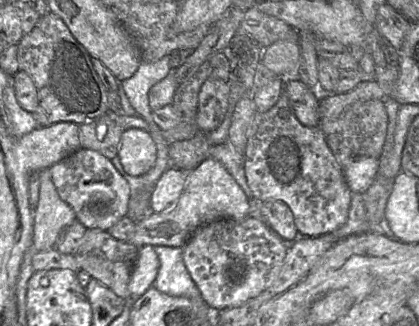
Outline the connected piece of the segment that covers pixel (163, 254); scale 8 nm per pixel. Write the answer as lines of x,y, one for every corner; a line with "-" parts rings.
164,245
153,247
159,260
153,287
170,296
186,297
193,303
205,303
183,262
182,248

